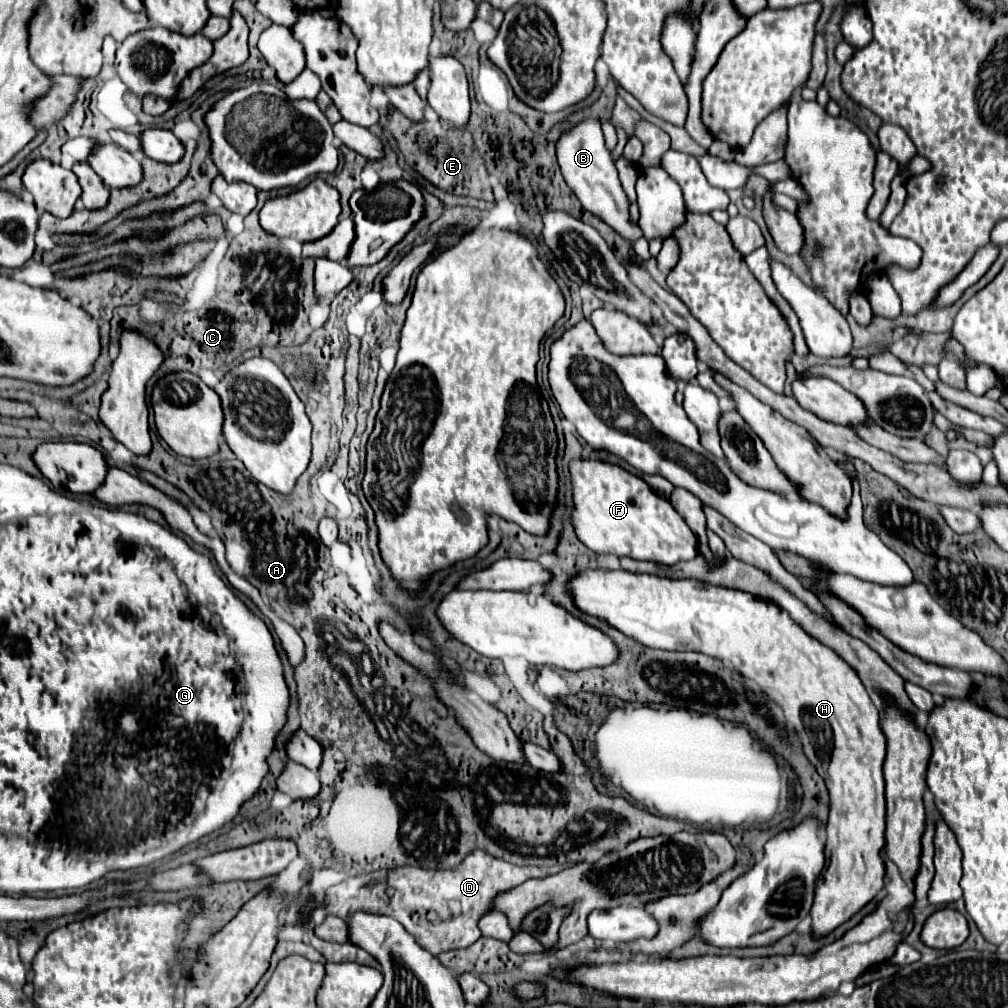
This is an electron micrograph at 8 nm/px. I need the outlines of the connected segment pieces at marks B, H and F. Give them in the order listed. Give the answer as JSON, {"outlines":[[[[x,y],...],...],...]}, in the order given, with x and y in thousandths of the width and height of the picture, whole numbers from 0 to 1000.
{"outlines":[[[[580,117],[572,125],[561,129],[553,141],[553,161],[557,165],[563,185],[570,190],[580,208],[592,212],[604,224],[608,224],[620,238],[628,240],[636,234],[632,222],[624,222],[624,202],[622,194],[612,177],[612,167],[600,145],[596,123],[590,117]]],[[[582,565],[566,575],[564,583],[568,587],[570,599],[578,607],[604,617],[636,639],[656,645],[697,647],[709,655],[725,659],[729,667],[745,675],[763,690],[763,694],[777,706],[781,720],[793,728],[797,746],[818,774],[824,792],[818,861],[814,863],[813,873],[809,873],[809,895],[805,901],[807,931],[820,929],[846,907],[850,907],[858,897],[862,897],[876,881],[878,869],[878,859],[872,849],[874,841],[878,839],[878,728],[872,718],[872,704],[864,696],[850,667],[822,641],[816,641],[816,637],[805,633],[805,629],[801,629],[795,621],[789,621],[779,605],[773,605],[773,601],[767,597],[747,593],[735,585],[703,581],[689,573],[676,575],[648,569],[630,569],[622,565]]],[[[570,456],[564,466],[570,496],[566,516],[574,536],[588,548],[644,556],[660,562],[688,556],[693,550],[691,534],[680,516],[662,494],[650,490],[636,474],[594,456]]]]}

